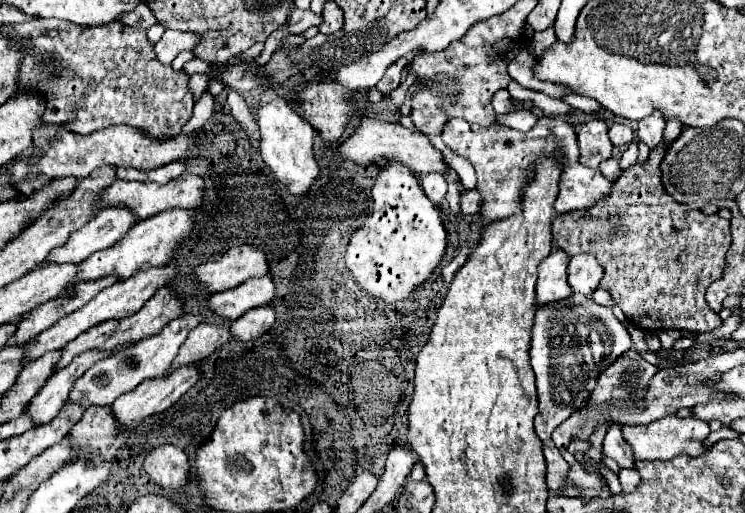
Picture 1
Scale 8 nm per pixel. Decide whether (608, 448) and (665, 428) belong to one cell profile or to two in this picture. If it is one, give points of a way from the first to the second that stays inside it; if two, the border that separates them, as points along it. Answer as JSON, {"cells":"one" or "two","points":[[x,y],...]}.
{"cells":"two","points":[[620,425],[622,435],[625,437],[626,443],[629,444],[629,446],[633,449],[634,459],[637,462]]}

